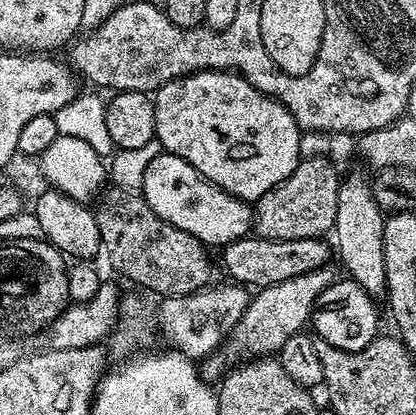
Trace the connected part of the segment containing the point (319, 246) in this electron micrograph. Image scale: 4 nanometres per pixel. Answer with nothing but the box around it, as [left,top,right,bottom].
[220,237,332,289]

